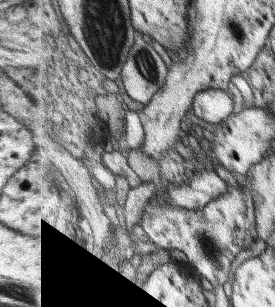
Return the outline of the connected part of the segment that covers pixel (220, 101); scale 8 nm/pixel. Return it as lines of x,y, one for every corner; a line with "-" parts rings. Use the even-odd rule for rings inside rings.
210,88
197,94
193,109
200,121
220,124
234,113
234,101
230,90

